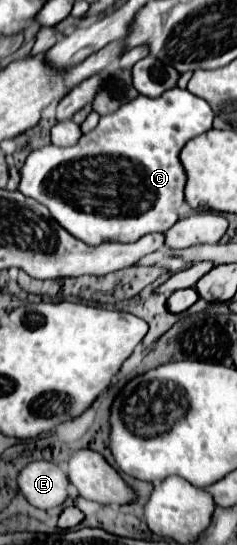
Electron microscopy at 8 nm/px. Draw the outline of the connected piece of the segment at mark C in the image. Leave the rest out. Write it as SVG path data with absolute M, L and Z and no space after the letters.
M171 88L167 90L165 94L161 94L159 98L147 98L147 96L137 96L135 100L127 102L125 106L121 106L119 110L115 110L113 114L107 114L107 116L101 116L99 124L95 130L91 130L89 134L83 134L81 140L71 146L71 148L57 148L53 144L45 146L45 148L39 148L39 150L33 150L27 160L25 160L25 166L21 168L21 184L19 184L19 192L35 198L37 202L41 202L43 206L49 208L51 216L69 232L73 234L75 238L87 242L89 246L97 246L97 244L103 244L103 242L137 242L141 236L149 234L149 232L167 232L177 220L179 220L179 208L183 206L183 188L185 188L185 176L183 176L183 166L179 162L179 150L185 146L187 140L211 130L213 126L213 116L211 116L211 110L209 110L209 104L205 100L201 100L199 96L193 96L191 92L187 90L181 90L181 88Z

